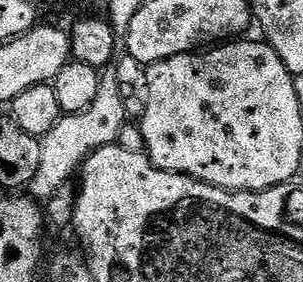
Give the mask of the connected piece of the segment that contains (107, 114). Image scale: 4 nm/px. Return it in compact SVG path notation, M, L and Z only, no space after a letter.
M111 71L104 72L99 78L97 95L89 107L80 113L69 113L60 117L57 127L41 139L41 163L37 175L33 175L29 193L36 202L46 203L76 176L83 160L95 149L109 147L120 140L123 124L127 121L127 105L123 102L123 89Z

